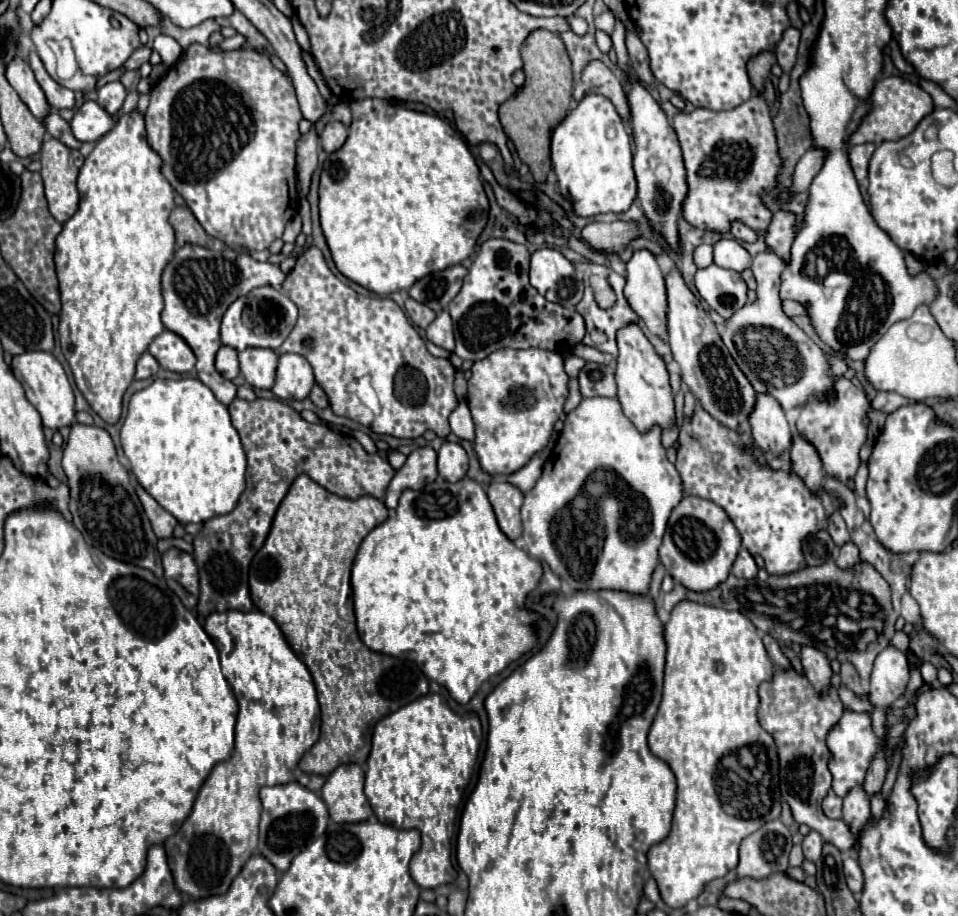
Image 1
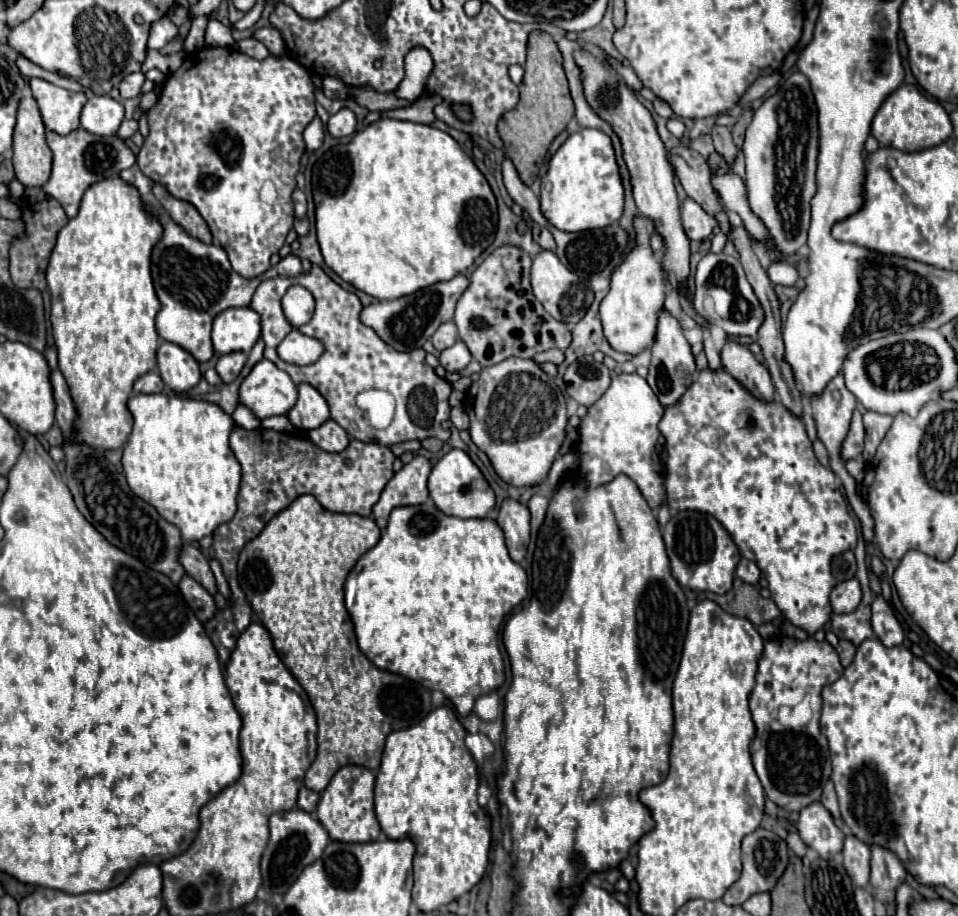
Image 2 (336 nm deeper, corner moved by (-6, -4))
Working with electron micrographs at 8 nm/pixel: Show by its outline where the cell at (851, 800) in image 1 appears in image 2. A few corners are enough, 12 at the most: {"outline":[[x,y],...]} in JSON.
{"outline":[[848,834],[844,866],[856,886],[870,878],[870,846]]}

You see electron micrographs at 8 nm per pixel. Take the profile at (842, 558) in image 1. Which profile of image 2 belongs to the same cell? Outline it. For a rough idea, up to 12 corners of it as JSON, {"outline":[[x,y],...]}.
{"outline":[[850,578],[834,586],[834,612],[852,612],[862,598],[860,582]]}

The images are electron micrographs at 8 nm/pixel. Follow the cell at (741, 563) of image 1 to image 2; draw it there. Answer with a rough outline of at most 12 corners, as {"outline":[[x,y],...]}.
{"outline":[[748,558],[736,566],[736,576],[748,584],[758,584],[760,570]]}

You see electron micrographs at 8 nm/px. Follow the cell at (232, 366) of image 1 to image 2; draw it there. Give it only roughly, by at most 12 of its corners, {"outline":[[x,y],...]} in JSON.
{"outline":[[246,352],[218,358],[216,372],[230,384],[246,364]]}

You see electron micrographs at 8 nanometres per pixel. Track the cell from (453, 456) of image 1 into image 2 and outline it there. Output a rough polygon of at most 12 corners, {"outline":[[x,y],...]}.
{"outline":[[450,450],[428,478],[434,504],[484,518],[492,488],[464,450]]}

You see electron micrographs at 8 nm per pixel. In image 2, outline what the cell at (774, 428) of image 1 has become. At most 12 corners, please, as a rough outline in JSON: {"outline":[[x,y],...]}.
{"outline":[[726,342],[724,370],[754,398],[774,402],[766,366],[748,346]]}

